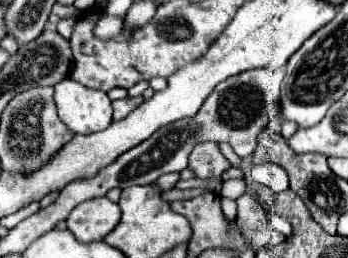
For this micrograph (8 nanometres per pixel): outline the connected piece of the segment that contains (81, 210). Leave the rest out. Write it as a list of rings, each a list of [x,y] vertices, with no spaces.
[[[96,198],[78,204],[70,212],[66,224],[68,230],[80,242],[96,242],[104,240],[104,236],[116,228],[118,220],[120,220],[118,204],[110,202],[108,198]]]

